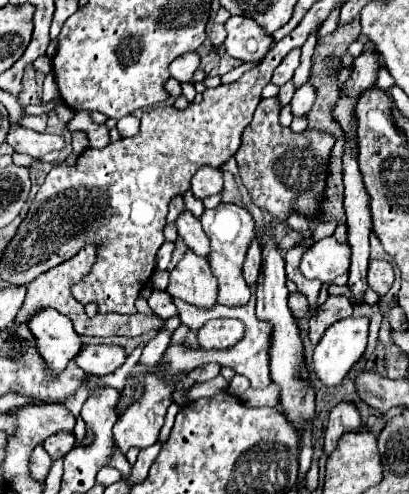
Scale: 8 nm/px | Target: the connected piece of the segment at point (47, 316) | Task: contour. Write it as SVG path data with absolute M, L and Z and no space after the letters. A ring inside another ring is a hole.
M53 308L39 310L29 322L29 330L37 338L37 352L41 352L45 368L53 376L61 374L83 346L79 334L73 330L73 322Z

